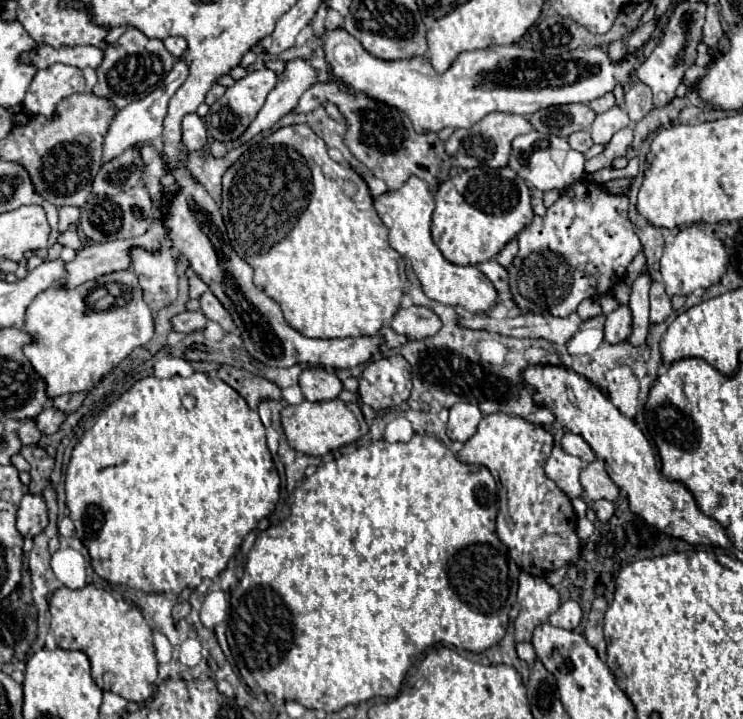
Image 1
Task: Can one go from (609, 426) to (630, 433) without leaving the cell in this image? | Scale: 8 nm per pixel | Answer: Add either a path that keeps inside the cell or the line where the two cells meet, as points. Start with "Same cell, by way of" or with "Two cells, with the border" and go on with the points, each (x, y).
Same cell, by way of (620, 430)

